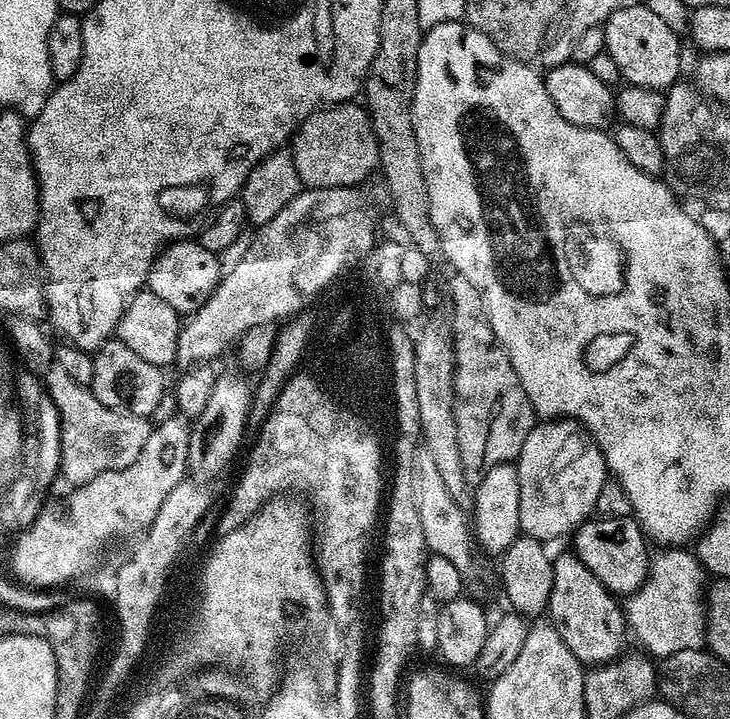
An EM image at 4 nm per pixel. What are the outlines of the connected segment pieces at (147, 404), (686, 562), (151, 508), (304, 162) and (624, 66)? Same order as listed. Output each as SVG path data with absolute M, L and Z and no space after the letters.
M115 338L105 342L96 349L92 361L94 362L94 378L90 385L93 394L110 410L129 412L131 416L151 417L154 406L166 394L164 388L165 369L154 366L154 362L146 362L126 342Z
M670 546L656 551L649 557L646 582L634 595L625 599L627 627L642 642L641 647L650 656L660 660L681 650L702 650L707 643L705 638L706 585L708 582L706 570L695 553L687 549Z
M177 414L170 422L162 422L153 427L142 454L130 462L128 468L106 471L90 478L85 484L77 484L65 500L56 500L53 504L45 503L37 518L28 528L15 537L16 545L12 548L12 571L21 585L32 589L56 590L64 586L67 580L80 576L95 566L111 540L119 536L132 536L143 528L151 529L156 523L156 516L162 510L162 502L170 498L170 490L185 483L188 471L188 447L190 446L190 424L184 416Z
M345 102L329 104L309 115L290 142L290 151L301 185L309 188L354 188L363 185L363 180L380 163L380 147L374 134L372 120L363 103Z
M638 2L634 6L619 8L614 14L610 14L608 19L602 25L604 29L604 50L614 58L615 64L618 65L621 77L627 83L634 86L646 86L647 88L658 88L667 90L681 79L680 76L680 40L681 37L654 10L650 10L647 3Z

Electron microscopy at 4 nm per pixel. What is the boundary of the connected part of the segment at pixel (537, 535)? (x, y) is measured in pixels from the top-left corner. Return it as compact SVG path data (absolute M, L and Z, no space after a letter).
M567 418L537 423L526 434L526 442L522 442L522 450L514 463L518 470L521 533L541 542L567 537L586 523L596 511L604 484L610 480L600 447L583 424Z

